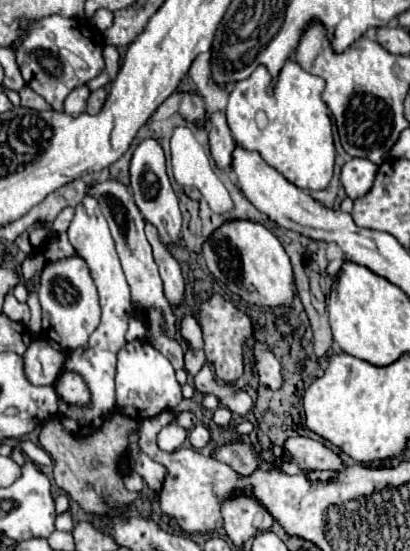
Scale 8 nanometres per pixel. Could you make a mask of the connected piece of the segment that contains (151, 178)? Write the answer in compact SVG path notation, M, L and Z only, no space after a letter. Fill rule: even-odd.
M144 138L132 152L130 160L130 186L132 186L132 196L136 206L140 208L144 220L154 224L160 232L160 238L164 244L172 244L180 240L180 226L182 226L182 214L178 208L178 198L172 190L170 178L166 174L166 158L164 150L158 140L154 138Z

